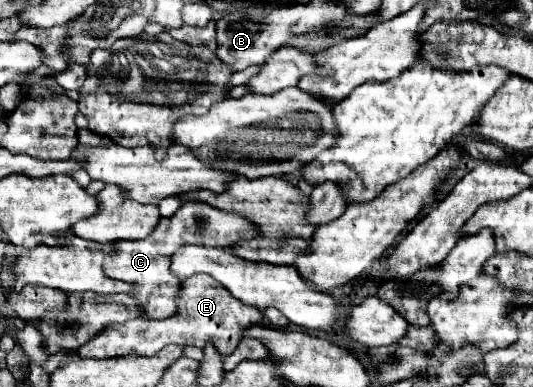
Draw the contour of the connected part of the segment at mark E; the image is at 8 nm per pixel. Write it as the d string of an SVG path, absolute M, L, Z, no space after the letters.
M199 273L183 281L183 287L179 293L179 311L175 313L175 317L163 319L163 321L135 317L127 323L111 323L91 341L79 347L77 353L81 357L117 357L117 355L127 355L127 353L155 355L169 343L195 345L203 349L205 343L211 341L221 355L229 355L231 351L235 351L235 345L239 345L243 333L249 327L259 325L261 321L263 321L261 309L245 305L243 301L235 299L213 277L207 277L207 273Z

